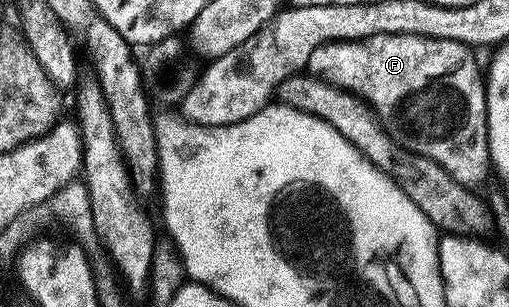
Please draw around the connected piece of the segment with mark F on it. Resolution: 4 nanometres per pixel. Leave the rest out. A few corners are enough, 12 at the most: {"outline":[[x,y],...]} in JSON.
{"outline":[[324,43],[315,78],[461,186],[491,173],[486,88],[462,43]]}

